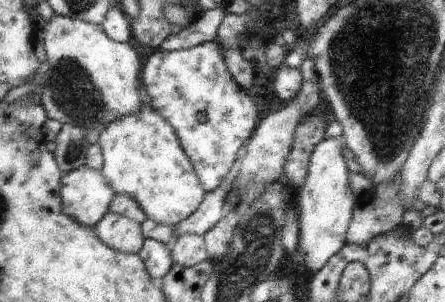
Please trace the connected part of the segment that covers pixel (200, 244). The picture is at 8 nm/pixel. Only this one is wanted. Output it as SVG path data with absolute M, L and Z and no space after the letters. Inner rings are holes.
M197 234L179 235L170 252L173 262L185 269L203 265L210 258L203 236Z

